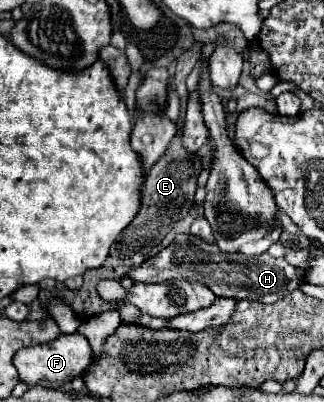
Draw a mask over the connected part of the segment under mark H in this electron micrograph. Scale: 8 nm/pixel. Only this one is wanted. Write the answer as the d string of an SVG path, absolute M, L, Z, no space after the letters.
M177 235L169 247L127 275L137 283L159 283L165 279L197 281L207 285L219 297L251 299L261 303L275 303L303 283L303 271L289 265L285 259L271 259L267 255L245 259L245 255L225 253L217 247L217 243L209 243L193 235Z

